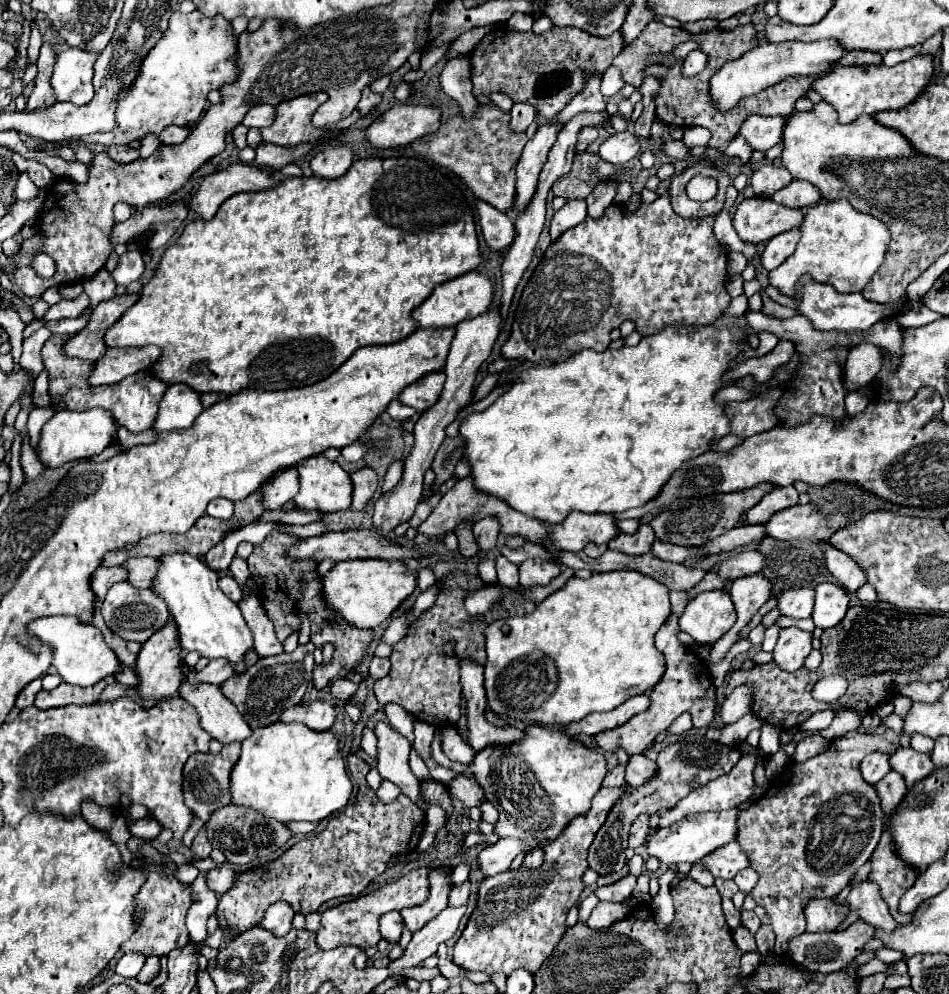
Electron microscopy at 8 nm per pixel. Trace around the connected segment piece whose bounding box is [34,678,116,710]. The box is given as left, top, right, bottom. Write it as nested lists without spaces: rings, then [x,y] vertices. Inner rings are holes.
[[[104,678],[100,682],[96,682],[94,686],[88,686],[88,688],[82,688],[82,686],[72,686],[72,684],[66,684],[62,682],[58,688],[54,690],[40,690],[36,694],[36,702],[34,706],[36,708],[42,708],[42,710],[48,710],[48,708],[58,708],[58,706],[68,706],[68,704],[78,704],[78,706],[84,706],[84,704],[92,704],[100,698],[100,692],[108,686],[116,682],[116,678]]]

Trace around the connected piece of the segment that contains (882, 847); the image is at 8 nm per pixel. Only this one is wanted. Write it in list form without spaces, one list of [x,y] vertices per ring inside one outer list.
[[[884,828],[880,844],[872,854],[872,872],[870,880],[876,882],[882,890],[882,898],[888,902],[890,913],[899,924],[906,924],[912,920],[912,915],[903,915],[898,911],[900,898],[904,892],[914,884],[918,872],[916,868],[908,868],[900,856],[896,856],[896,848],[892,848],[892,834]]]

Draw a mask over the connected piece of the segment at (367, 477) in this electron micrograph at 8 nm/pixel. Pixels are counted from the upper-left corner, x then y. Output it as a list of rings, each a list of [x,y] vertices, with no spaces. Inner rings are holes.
[[[362,468],[350,474],[352,484],[354,484],[354,502],[352,502],[352,510],[364,510],[364,506],[368,504],[368,500],[372,498],[372,494],[376,492],[378,486],[378,478],[376,472],[372,468]]]

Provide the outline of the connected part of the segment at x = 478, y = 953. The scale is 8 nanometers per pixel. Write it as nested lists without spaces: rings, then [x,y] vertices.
[[[626,784],[618,788],[602,786],[592,798],[592,808],[584,816],[576,816],[576,820],[544,848],[544,864],[538,870],[506,870],[480,882],[478,906],[454,944],[452,962],[470,972],[510,974],[516,968],[524,968],[534,974],[566,932],[566,912],[578,902],[584,890],[582,874],[588,868],[588,848],[608,812],[622,796],[626,796]]]

